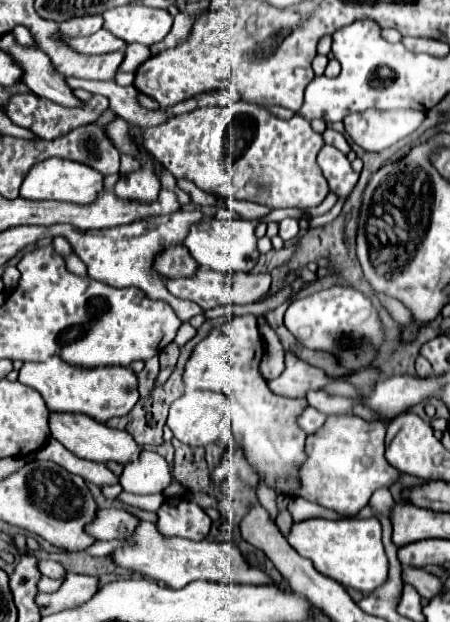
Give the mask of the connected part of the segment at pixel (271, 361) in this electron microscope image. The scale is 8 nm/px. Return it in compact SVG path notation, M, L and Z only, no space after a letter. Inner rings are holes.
M265 318L259 320L259 332L261 332L261 338L265 342L265 356L261 360L261 374L269 382L284 371L284 348L281 346L277 334L265 322Z

